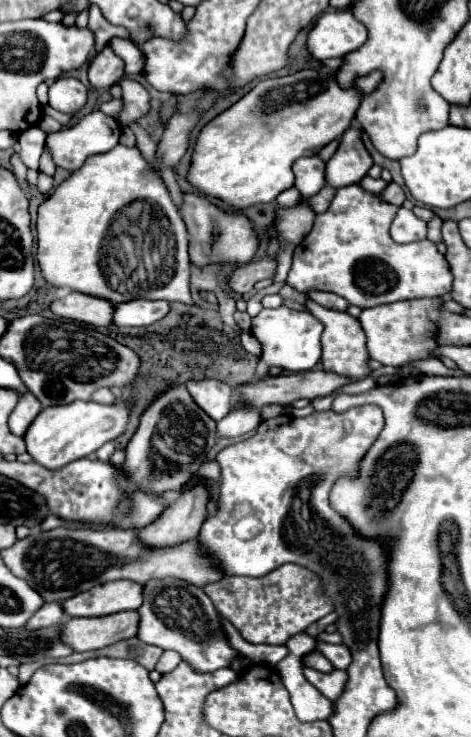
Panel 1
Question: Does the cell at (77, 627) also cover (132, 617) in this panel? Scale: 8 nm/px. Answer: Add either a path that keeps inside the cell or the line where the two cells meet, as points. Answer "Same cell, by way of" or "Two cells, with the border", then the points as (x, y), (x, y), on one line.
Same cell, by way of (104, 628)

